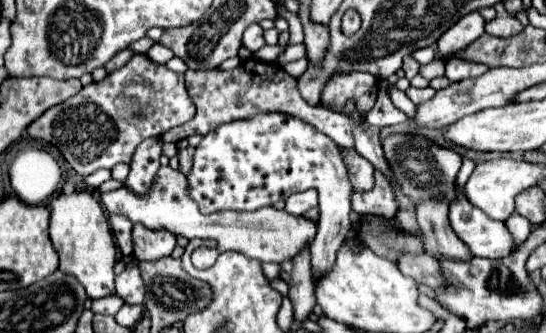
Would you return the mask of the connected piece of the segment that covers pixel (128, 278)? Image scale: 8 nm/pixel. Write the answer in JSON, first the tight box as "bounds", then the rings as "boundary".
{"bounds":[115,265,145,305],"boundary":[[[129,265],[121,275],[115,277],[115,293],[125,299],[129,305],[139,305],[145,299],[143,279],[139,275],[137,265]]]}

